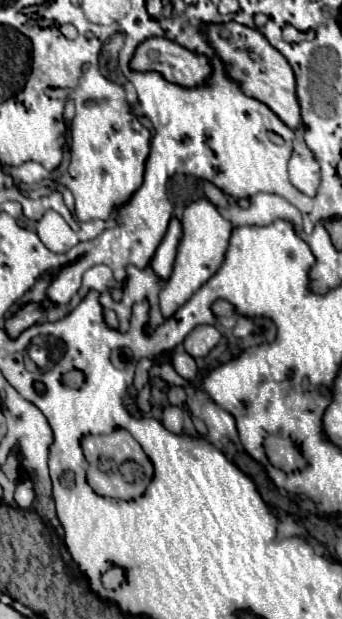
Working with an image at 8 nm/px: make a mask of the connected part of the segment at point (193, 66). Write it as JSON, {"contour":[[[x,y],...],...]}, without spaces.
{"contour":[[[147,38],[143,44],[139,44],[139,48],[135,50],[135,56],[131,60],[131,68],[139,70],[139,72],[159,72],[165,80],[175,82],[183,88],[195,88],[195,86],[207,84],[207,80],[213,72],[207,56],[191,52],[165,38]]]}

